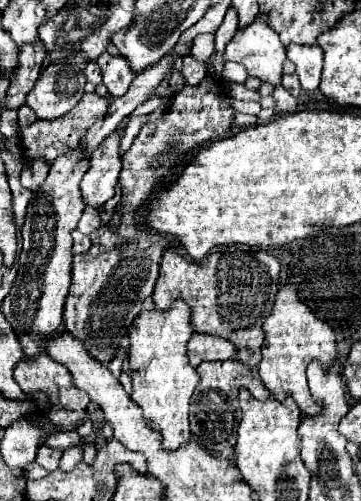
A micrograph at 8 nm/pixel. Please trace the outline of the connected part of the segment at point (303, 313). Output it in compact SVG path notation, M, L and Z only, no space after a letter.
M282 284L276 294L272 314L262 324L262 330L266 338L262 344L262 360L258 364L260 380L272 392L274 398L282 400L286 394L290 394L304 414L318 414L318 406L308 390L306 366L312 360L318 360L326 366L336 360L336 336L332 328L298 298L298 290L294 288L294 284Z

